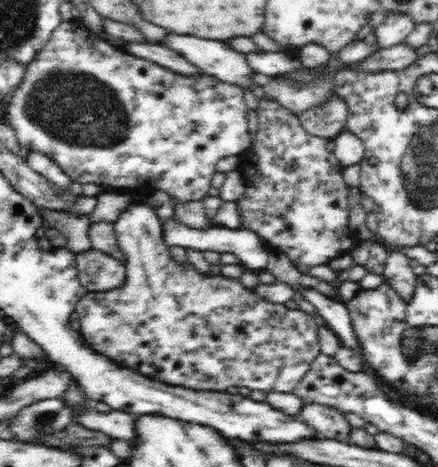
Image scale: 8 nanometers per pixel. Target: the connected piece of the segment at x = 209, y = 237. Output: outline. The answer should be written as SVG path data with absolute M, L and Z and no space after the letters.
M178 218L170 219L163 224L163 241L170 246L183 246L185 249L193 248L194 250L214 250L219 253L232 253L238 257L239 264L245 269L252 272L265 270L270 249L266 246L262 237L252 229L230 229L226 227L210 227L207 229L196 229L184 225Z

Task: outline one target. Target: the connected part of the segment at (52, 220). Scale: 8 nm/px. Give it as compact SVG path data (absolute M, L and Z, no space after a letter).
M39 208L39 214L46 226L58 229L67 239L67 248L75 255L91 250L88 237L90 221L86 215L68 214L68 212Z

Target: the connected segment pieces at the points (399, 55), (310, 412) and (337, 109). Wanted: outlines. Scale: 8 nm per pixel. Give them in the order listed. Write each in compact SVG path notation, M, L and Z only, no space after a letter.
M396 44L392 48L384 48L365 58L362 66L368 73L377 73L378 70L404 69L419 57L417 50L408 44Z
M303 403L298 416L304 423L312 425L312 427L316 429L316 432L319 433L319 436L324 439L347 441L350 438L352 429L350 423L348 423L348 420L344 417L344 413L334 407L320 403Z
M335 93L334 98L330 98L322 106L304 110L296 116L300 119L304 130L311 132L312 136L322 136L324 139L333 140L338 136L337 134L346 130L348 109L345 100Z

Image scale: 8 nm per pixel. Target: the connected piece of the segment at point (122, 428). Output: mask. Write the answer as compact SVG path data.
M82 407L77 410L76 422L86 428L104 432L112 439L126 441L131 447L135 447L137 436L135 436L135 420L138 415L131 415L127 412L114 410L104 413L91 408Z

